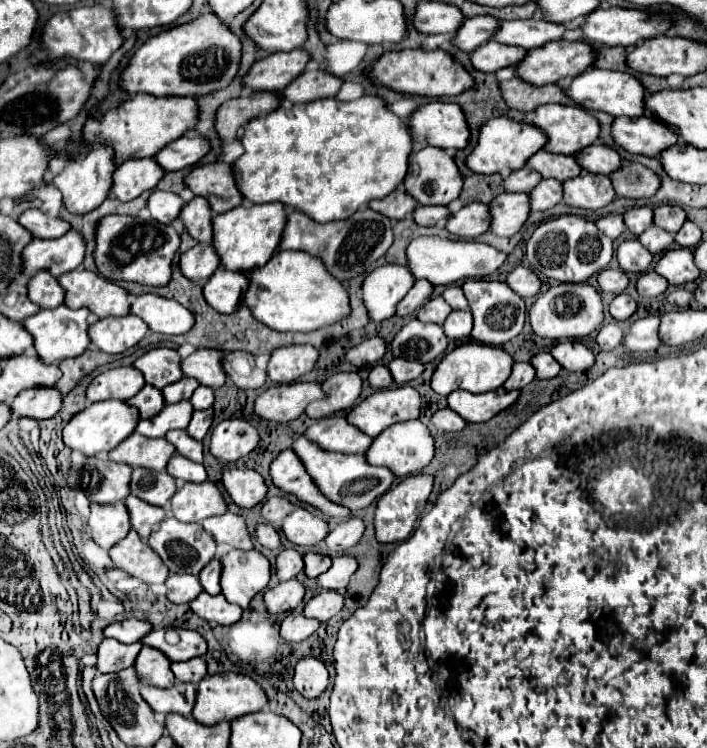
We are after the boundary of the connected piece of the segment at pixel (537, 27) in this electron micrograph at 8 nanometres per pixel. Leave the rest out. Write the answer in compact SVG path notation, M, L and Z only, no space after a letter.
M519 19L519 21L503 21L493 39L499 43L507 43L507 45L537 49L537 47L543 47L547 41L563 39L565 31L567 29L561 23Z

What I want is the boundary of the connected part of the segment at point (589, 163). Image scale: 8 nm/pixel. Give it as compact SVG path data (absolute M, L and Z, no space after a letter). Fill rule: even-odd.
M595 143L587 149L581 149L579 153L575 153L579 165L583 165L583 171L589 173L601 173L601 175L611 175L613 171L621 169L621 155L607 145Z

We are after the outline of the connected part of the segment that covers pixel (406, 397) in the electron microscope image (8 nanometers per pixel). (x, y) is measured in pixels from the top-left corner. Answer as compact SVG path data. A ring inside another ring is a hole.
M401 385L371 393L347 413L347 419L367 435L377 437L393 423L417 419L419 407L419 393L409 385Z

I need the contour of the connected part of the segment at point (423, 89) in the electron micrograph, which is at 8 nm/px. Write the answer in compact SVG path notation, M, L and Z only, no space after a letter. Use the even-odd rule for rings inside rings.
M403 49L403 51L391 51L385 53L369 71L369 77L385 87L391 87L405 95L423 95L423 97L453 97L459 95L475 85L473 77L467 73L467 69L447 51L433 49Z

